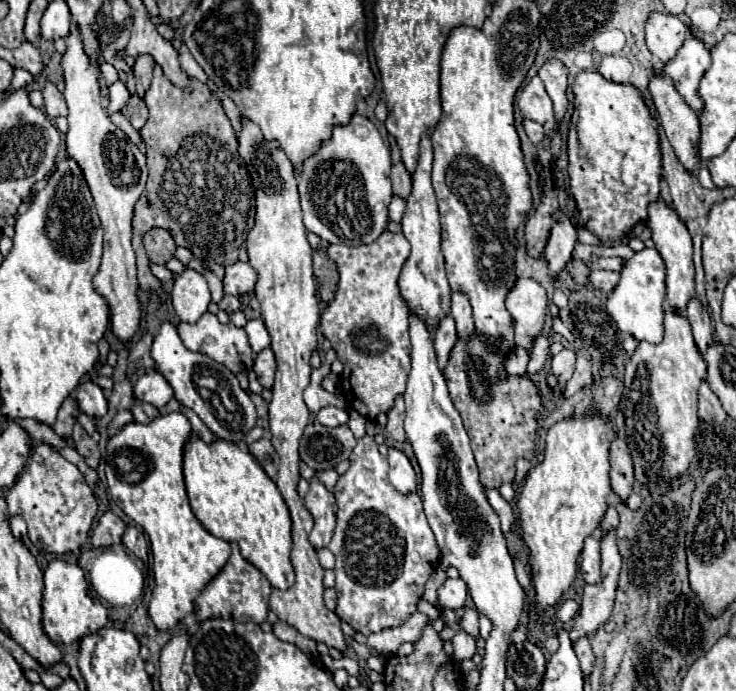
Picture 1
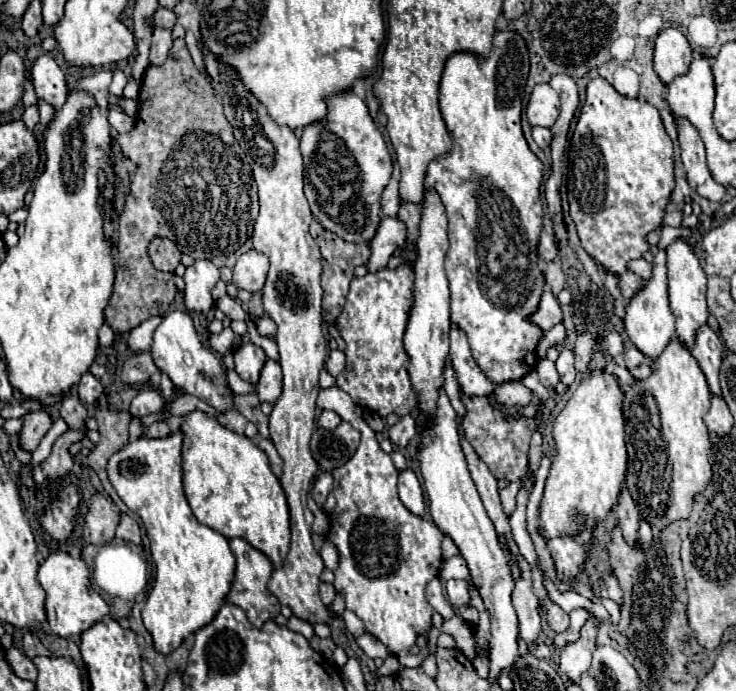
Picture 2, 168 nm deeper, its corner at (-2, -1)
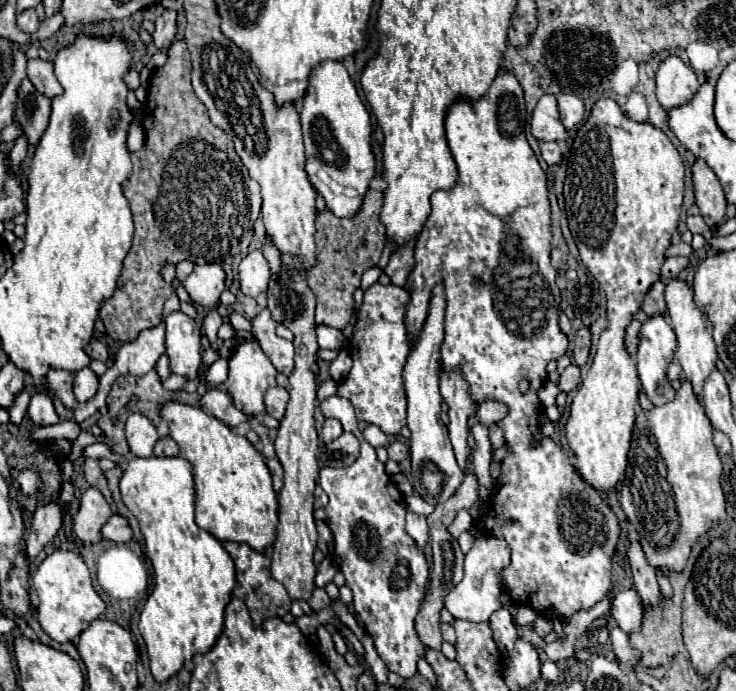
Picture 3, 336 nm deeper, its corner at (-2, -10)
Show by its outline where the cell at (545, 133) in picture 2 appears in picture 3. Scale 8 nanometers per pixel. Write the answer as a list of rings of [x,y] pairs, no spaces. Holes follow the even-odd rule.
[[[539,141],[541,147],[541,155],[547,161],[547,165],[555,165],[561,161],[561,147],[559,143],[547,143],[547,141]]]

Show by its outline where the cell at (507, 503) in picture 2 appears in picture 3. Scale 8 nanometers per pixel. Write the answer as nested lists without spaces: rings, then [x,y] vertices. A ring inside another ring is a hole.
[[[481,537],[475,541],[473,549],[465,555],[465,577],[445,599],[445,607],[455,619],[467,619],[473,623],[489,621],[489,615],[503,607],[501,597],[501,577],[499,571],[509,563],[509,547],[503,539],[497,537]]]

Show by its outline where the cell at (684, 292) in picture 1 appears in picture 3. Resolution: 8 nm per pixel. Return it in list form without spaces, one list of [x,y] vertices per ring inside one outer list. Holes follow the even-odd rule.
[[[673,279],[667,285],[665,301],[667,301],[667,319],[669,319],[669,323],[671,323],[671,327],[677,335],[677,341],[679,341],[675,355],[677,355],[677,361],[681,363],[681,367],[683,367],[683,377],[693,385],[697,399],[703,401],[703,383],[705,383],[707,375],[715,369],[715,363],[717,363],[717,351],[715,351],[713,335],[711,335],[713,327],[711,327],[707,315],[703,315],[697,309],[697,305],[693,301],[693,291],[685,281]]]

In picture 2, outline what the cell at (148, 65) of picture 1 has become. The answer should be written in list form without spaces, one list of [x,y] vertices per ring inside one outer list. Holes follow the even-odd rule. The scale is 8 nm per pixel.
[[[157,28],[153,30],[153,42],[151,42],[151,52],[149,52],[149,66],[161,66],[173,46],[173,36],[171,30]]]

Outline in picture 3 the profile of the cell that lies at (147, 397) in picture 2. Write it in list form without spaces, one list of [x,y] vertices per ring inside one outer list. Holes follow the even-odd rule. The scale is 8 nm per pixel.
[[[131,413],[125,423],[125,435],[127,435],[129,449],[135,457],[151,457],[153,455],[153,445],[159,437],[157,437],[153,423],[147,417],[143,417],[139,413]]]

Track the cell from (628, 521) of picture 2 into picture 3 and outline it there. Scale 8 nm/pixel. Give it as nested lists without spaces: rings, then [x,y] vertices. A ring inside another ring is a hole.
[[[633,543],[627,547],[627,557],[631,563],[631,573],[633,573],[633,583],[637,593],[641,595],[643,603],[647,607],[657,607],[661,603],[661,589],[657,583],[657,575],[655,569],[647,563],[643,549],[639,543]]]

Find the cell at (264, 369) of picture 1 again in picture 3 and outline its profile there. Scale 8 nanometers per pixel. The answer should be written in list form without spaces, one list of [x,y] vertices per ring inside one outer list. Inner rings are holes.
[[[271,387],[271,389],[265,393],[267,413],[269,413],[271,417],[275,417],[277,421],[283,419],[287,401],[289,401],[289,393],[287,393],[287,389],[283,389],[283,387]]]

